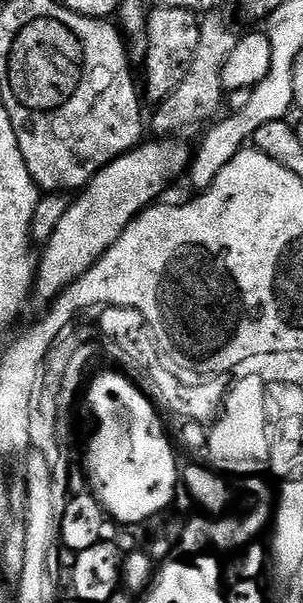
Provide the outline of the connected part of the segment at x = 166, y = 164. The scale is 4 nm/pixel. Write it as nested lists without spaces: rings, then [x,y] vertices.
[[[153,138],[153,141],[142,142],[131,152],[124,152],[115,158],[103,170],[93,175],[93,179],[76,193],[70,203],[67,214],[63,214],[55,234],[44,245],[45,253],[40,253],[39,263],[35,268],[35,296],[46,302],[57,299],[61,291],[68,287],[127,230],[127,226],[140,212],[158,203],[165,192],[165,187],[176,176],[184,177],[191,163],[191,148],[180,144],[177,138]]]

